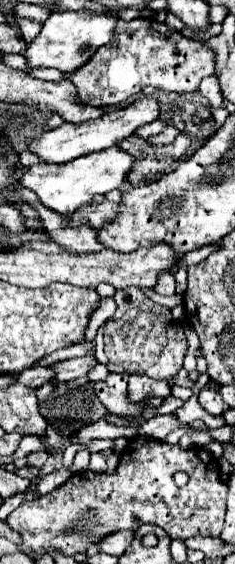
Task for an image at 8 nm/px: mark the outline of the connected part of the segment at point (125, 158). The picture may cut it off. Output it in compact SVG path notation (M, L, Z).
M110 147L98 153L90 153L86 157L76 157L74 161L54 165L54 163L36 163L28 167L22 175L22 185L32 189L42 205L58 211L58 213L74 213L78 207L92 203L94 195L102 193L106 195L108 191L120 189L120 185L126 181L130 167L134 165L134 157L126 153L120 147Z

